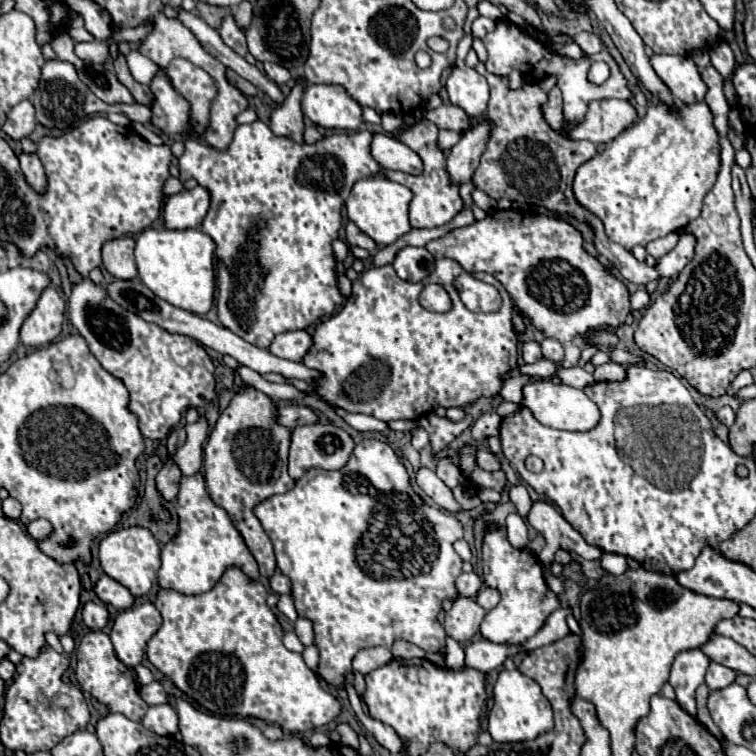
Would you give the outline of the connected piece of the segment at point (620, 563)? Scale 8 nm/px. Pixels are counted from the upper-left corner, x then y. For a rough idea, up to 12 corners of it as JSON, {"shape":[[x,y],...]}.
{"shape":[[605,552],[599,562],[609,574],[623,574],[627,560]]}

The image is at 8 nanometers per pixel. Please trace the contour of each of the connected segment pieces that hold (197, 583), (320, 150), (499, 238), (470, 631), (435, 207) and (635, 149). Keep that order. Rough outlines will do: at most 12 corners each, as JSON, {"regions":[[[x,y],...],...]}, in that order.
{"regions":[[[201,474],[181,478],[181,532],[161,550],[159,588],[185,596],[255,558]],[[371,132],[195,138],[219,322],[267,348],[343,302],[331,242]],[[493,210],[425,248],[563,344],[615,332],[625,282],[563,218]],[[457,598],[443,628],[459,644],[469,642],[485,616],[473,598]],[[429,120],[395,130],[423,160],[419,176],[385,170],[413,192],[413,228],[445,226],[463,208],[447,180],[439,128]],[[707,102],[653,104],[573,192],[631,250],[701,214]]]}

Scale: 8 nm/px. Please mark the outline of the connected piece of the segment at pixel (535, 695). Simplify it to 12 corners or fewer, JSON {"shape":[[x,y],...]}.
{"shape":[[501,670],[489,734],[527,742],[553,728],[539,684]]}

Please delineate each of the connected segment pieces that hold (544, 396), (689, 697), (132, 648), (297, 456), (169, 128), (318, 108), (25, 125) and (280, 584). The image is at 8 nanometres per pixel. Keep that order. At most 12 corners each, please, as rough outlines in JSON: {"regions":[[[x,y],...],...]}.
{"regions":[[[531,378],[521,404],[541,424],[585,432],[599,408],[567,384]],[[701,650],[677,654],[669,684],[681,708],[695,716],[695,690],[709,658]],[[151,602],[115,618],[111,642],[129,668],[141,664],[161,616]],[[333,424],[291,430],[289,476],[339,470],[353,438]],[[165,74],[150,84],[151,124],[167,136],[187,128],[189,104]],[[309,84],[303,114],[357,130],[363,106],[343,86]],[[31,100],[7,114],[3,132],[15,140],[33,132]],[[279,570],[269,584],[275,594],[289,594],[291,582]]]}

